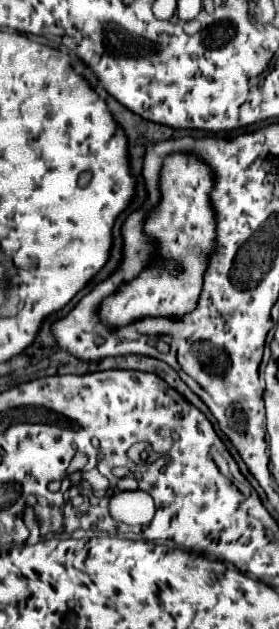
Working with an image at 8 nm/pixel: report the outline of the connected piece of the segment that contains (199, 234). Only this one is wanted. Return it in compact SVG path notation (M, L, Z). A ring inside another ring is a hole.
M173 154L167 158L163 174L161 174L161 192L163 198L159 206L149 214L145 232L159 244L159 254L165 260L159 268L145 268L139 278L129 282L127 286L121 286L115 296L107 298L99 310L103 322L111 328L119 328L123 324L129 324L141 316L167 316L167 318L181 318L181 314L187 314L195 308L195 302L199 298L199 290L203 284L203 270L207 270L207 256L215 250L215 220L211 202L207 198L207 190L211 190L211 168L203 166L199 158L189 154Z

